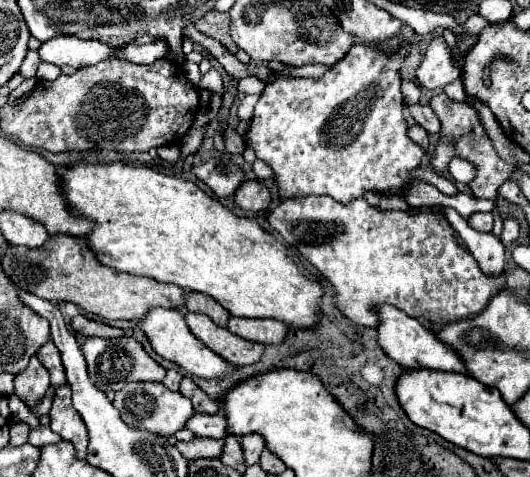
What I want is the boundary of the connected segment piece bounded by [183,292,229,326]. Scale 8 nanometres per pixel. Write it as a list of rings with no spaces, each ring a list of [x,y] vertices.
[[[195,292],[185,294],[183,306],[185,306],[189,312],[199,312],[199,314],[209,316],[209,318],[211,318],[215,324],[219,324],[219,326],[225,326],[225,324],[227,324],[229,314],[223,310],[223,306],[219,306],[213,298],[207,298],[205,294],[195,294]]]

